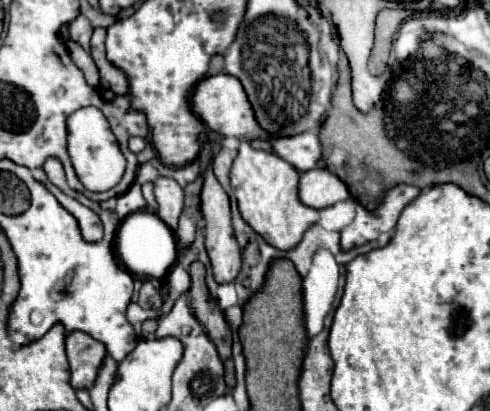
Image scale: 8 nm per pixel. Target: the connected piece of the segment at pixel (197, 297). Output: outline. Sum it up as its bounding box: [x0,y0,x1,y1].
[190,261,236,389]

